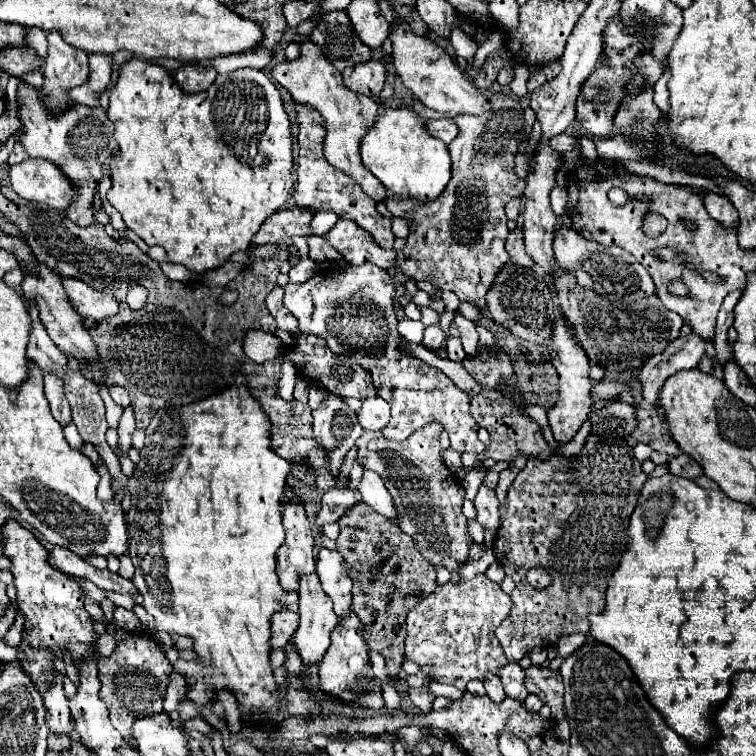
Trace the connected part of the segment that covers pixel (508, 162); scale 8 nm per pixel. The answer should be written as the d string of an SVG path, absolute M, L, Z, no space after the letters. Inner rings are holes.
M495 94L491 96L491 112L483 116L455 116L455 124L459 126L457 138L449 144L451 160L453 160L453 176L441 196L428 203L421 203L417 209L414 224L409 226L407 244L397 254L397 266L411 280L429 280L437 290L453 290L461 302L471 302L475 308L485 314L487 308L487 292L493 286L495 276L509 260L505 252L507 240L507 216L505 204L523 194L525 180L519 180L513 172L517 144L525 138L525 118L521 102L513 96Z

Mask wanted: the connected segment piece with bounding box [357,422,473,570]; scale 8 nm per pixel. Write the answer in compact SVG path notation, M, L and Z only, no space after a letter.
M433 422L413 432L403 442L389 442L381 432L363 432L357 440L357 462L383 478L399 512L395 522L419 544L423 556L427 556L427 560L431 560L435 568L447 566L449 570L457 570L459 564L467 558L469 540L473 542L473 538L467 530L467 518L461 512L465 490L441 458L441 430L443 426L439 422Z

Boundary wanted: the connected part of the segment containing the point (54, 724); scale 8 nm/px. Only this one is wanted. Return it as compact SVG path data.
M55 676L55 684L43 692L43 702L47 708L47 728L51 734L73 738L71 714L67 708L67 698L63 692L63 676Z

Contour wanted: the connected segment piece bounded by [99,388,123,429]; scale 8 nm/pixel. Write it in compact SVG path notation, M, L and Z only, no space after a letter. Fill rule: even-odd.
M99 388L101 392L101 398L104 402L106 409L106 420L110 428L118 428L119 420L123 413L123 408L118 406L111 398L109 390L107 388Z

